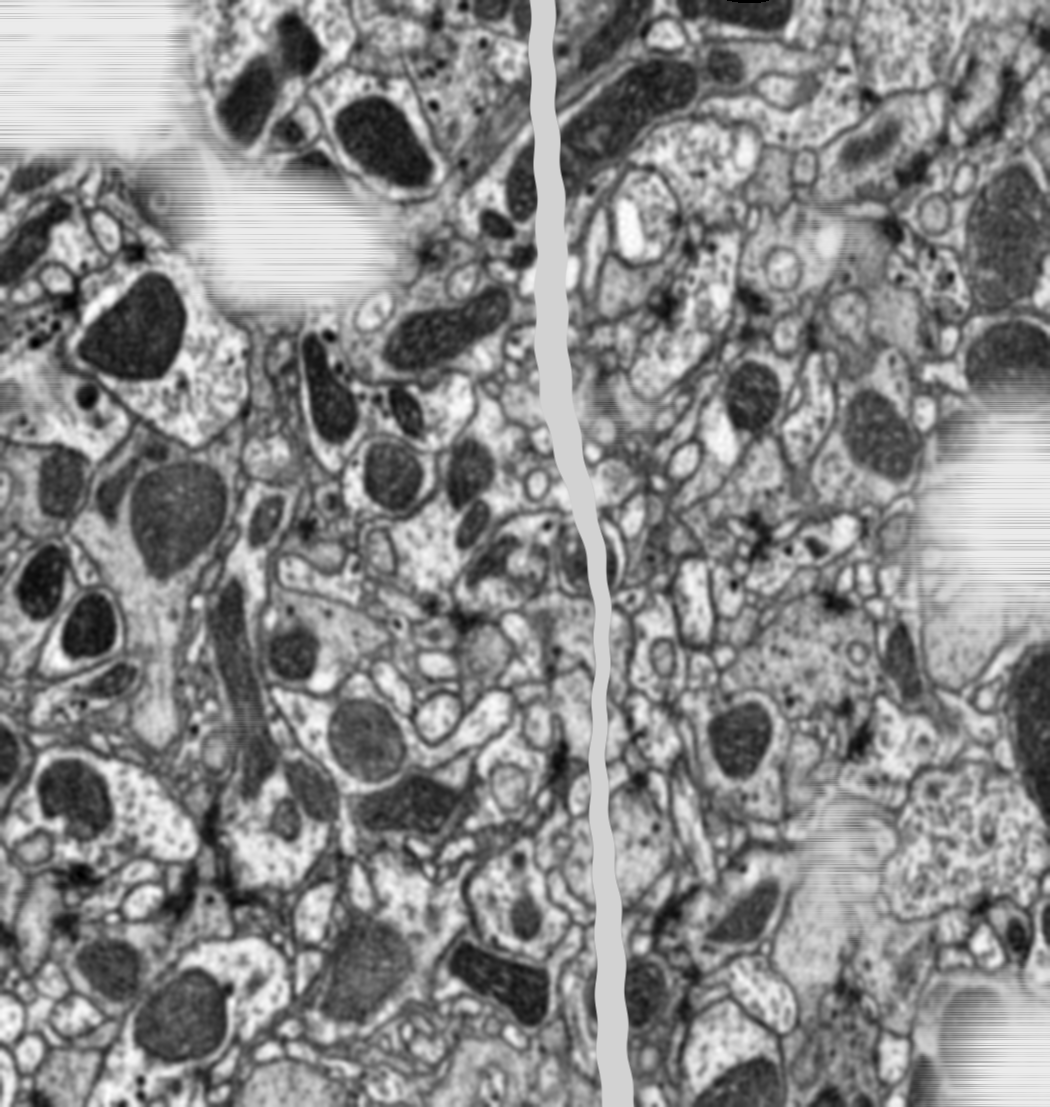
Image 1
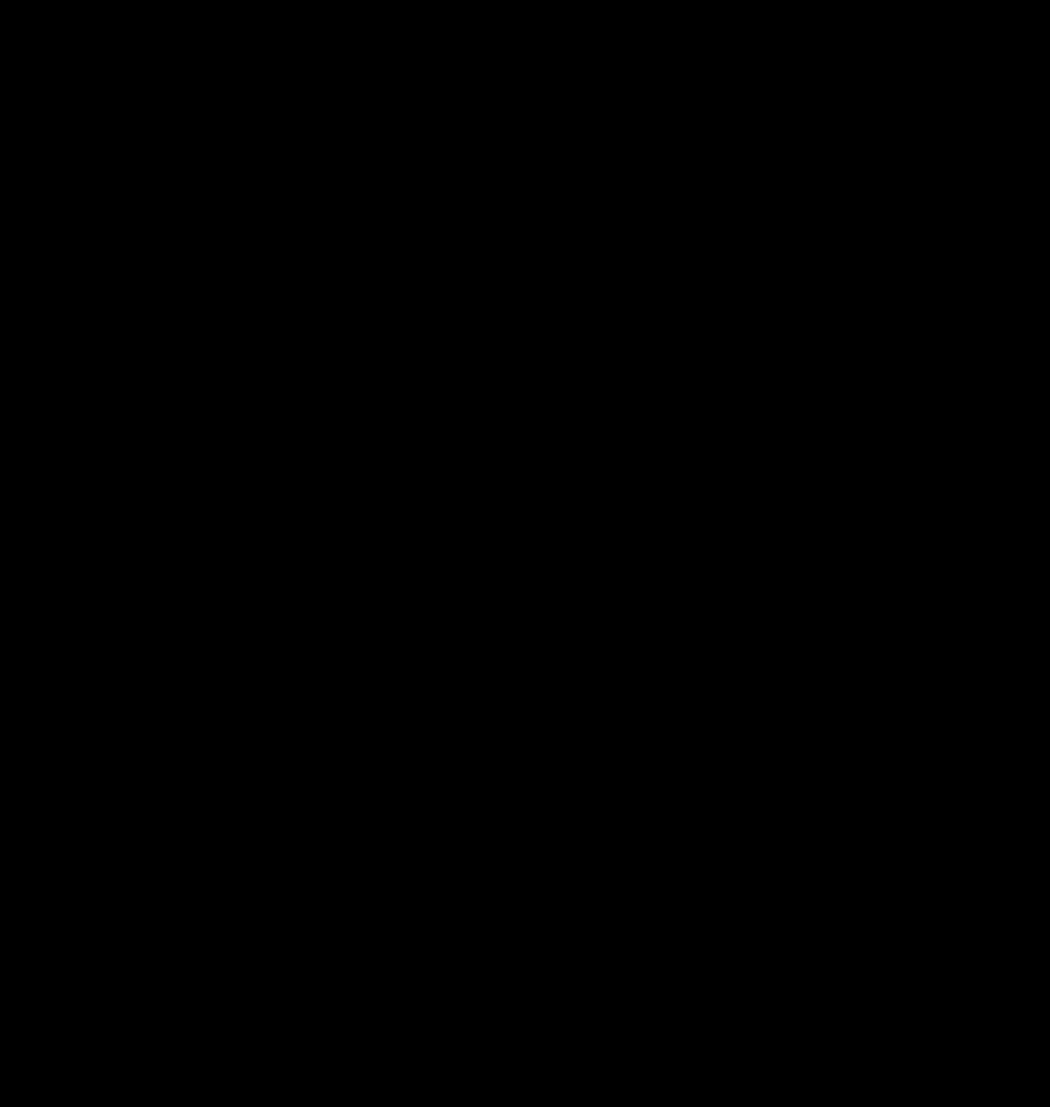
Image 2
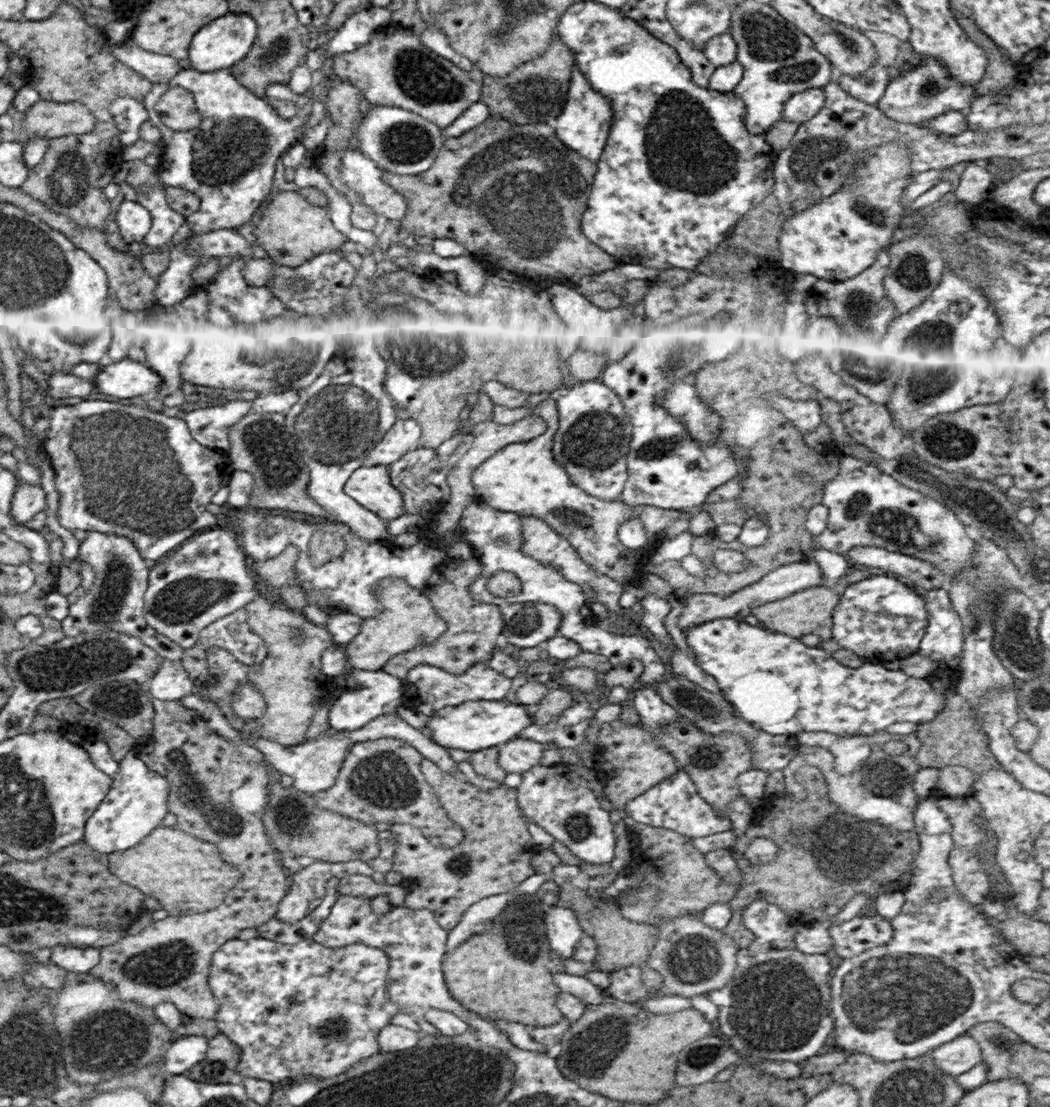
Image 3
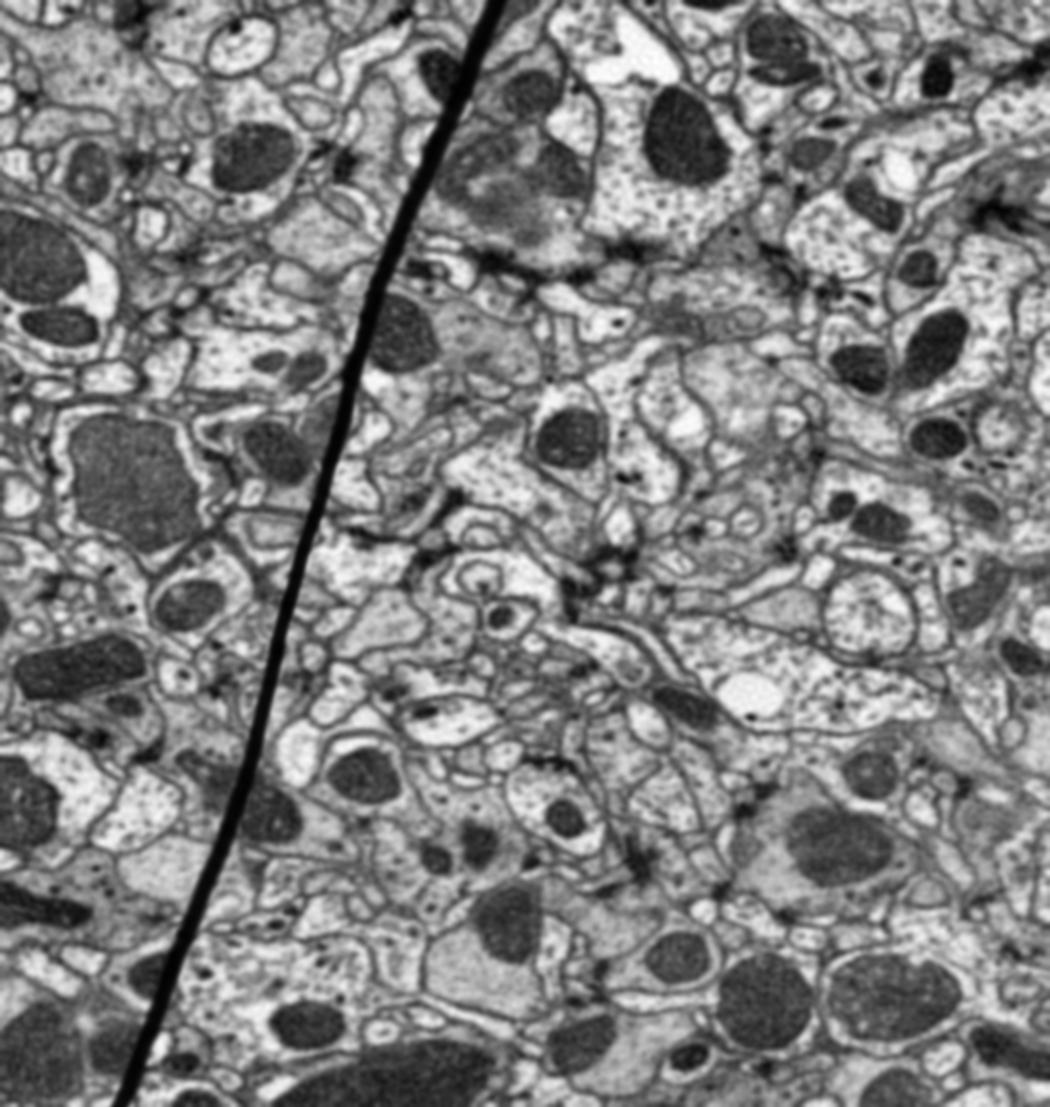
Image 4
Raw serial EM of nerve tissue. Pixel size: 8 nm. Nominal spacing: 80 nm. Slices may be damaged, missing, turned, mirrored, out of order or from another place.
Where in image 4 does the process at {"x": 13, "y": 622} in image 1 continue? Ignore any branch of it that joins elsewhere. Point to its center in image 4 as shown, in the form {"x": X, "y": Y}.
{"x": 434, "y": 81}

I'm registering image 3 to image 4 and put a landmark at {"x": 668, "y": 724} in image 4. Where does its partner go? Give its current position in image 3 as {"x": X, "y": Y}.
{"x": 683, "y": 726}

